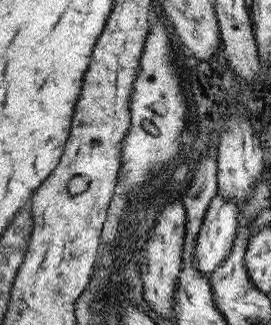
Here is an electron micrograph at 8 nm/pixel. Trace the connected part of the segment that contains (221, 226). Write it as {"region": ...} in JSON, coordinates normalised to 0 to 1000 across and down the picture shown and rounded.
{"region":[[[804,594],[782,603],[716,760],[716,818],[775,858],[860,775],[882,655],[863,618]]]}

